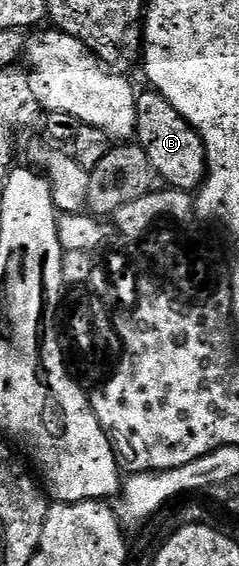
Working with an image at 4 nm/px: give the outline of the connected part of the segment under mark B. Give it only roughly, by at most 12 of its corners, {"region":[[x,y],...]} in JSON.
{"region":[[140,91],[137,143],[164,185],[194,193],[207,148],[165,97]]}

